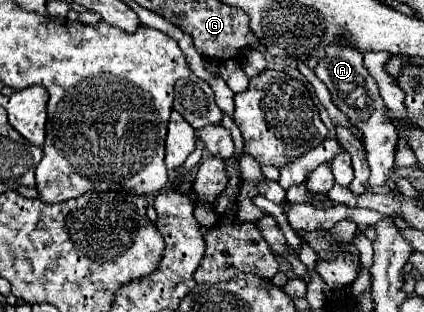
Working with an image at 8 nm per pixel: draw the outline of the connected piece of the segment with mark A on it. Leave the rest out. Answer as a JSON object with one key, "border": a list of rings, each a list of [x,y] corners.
{"border":[[[339,38],[335,44],[329,44],[325,48],[325,56],[319,60],[315,68],[317,78],[327,86],[331,92],[333,104],[349,118],[353,126],[357,126],[363,134],[363,148],[367,152],[367,162],[371,168],[371,176],[367,180],[369,186],[383,186],[393,168],[395,160],[395,142],[397,142],[397,128],[391,124],[387,108],[379,96],[379,88],[375,78],[367,72],[363,66],[363,54],[355,48],[349,48]]]}

